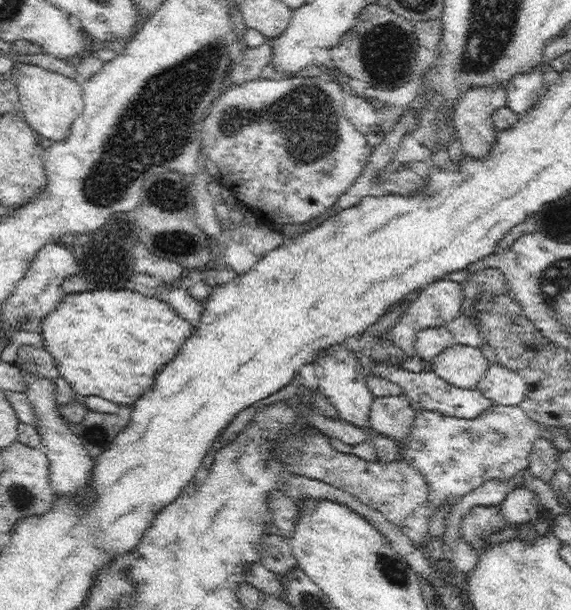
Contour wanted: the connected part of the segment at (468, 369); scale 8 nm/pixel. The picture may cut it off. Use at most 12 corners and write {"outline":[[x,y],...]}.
{"outline":[[454,344],[429,365],[451,386],[476,390],[489,362]]}

